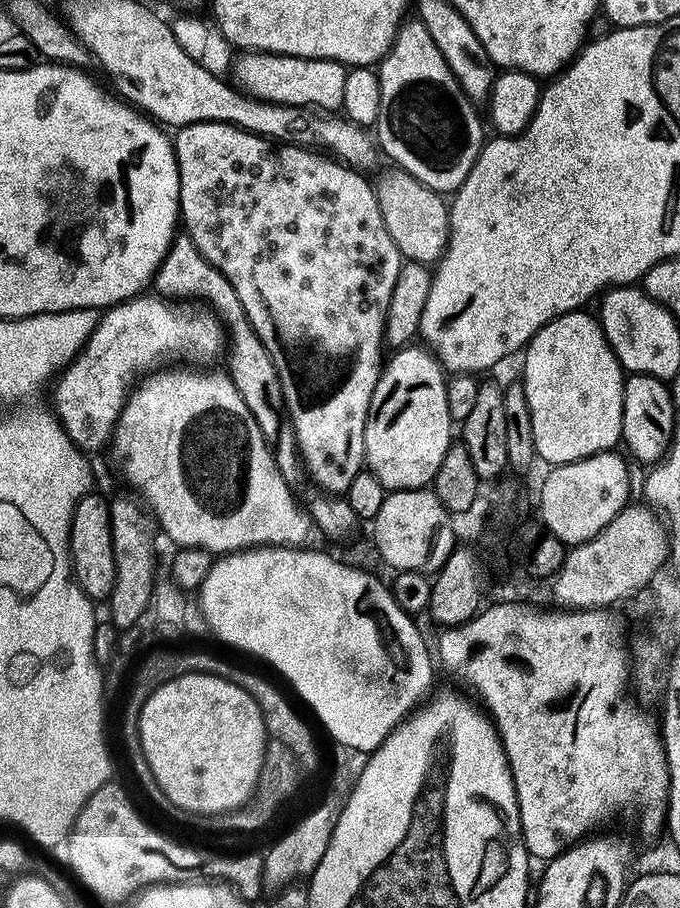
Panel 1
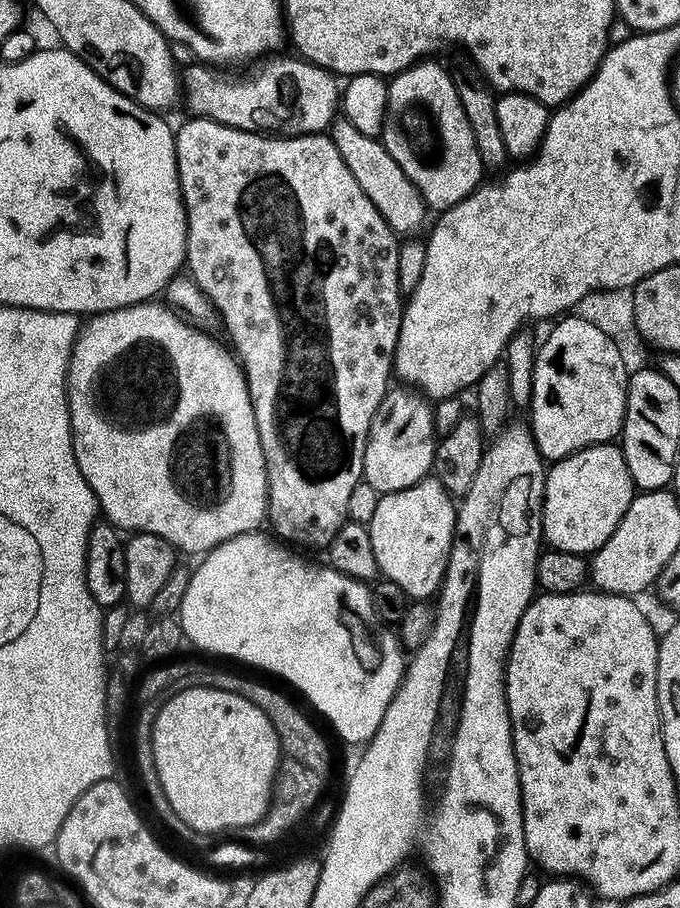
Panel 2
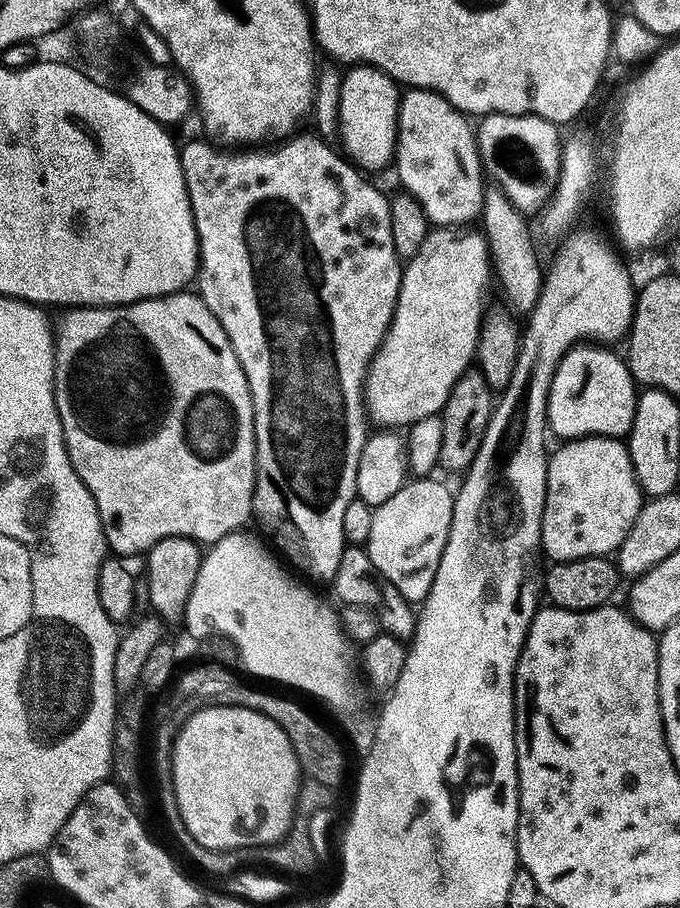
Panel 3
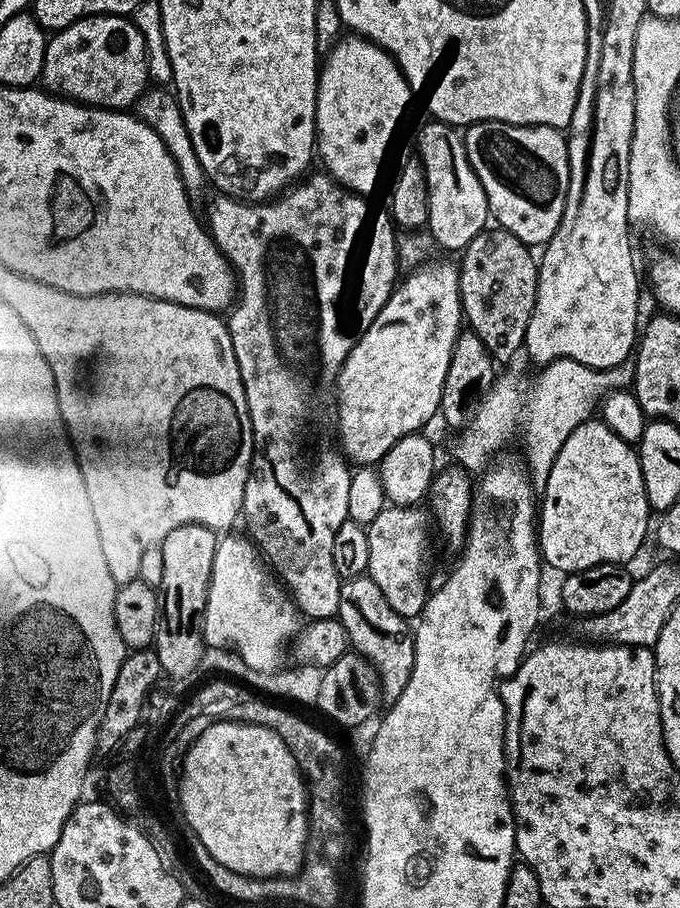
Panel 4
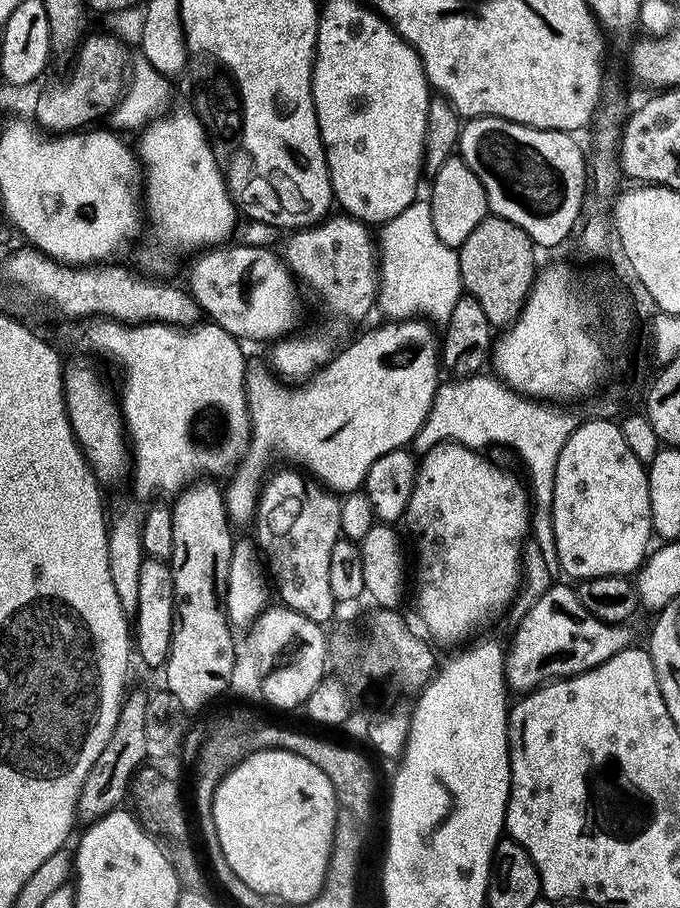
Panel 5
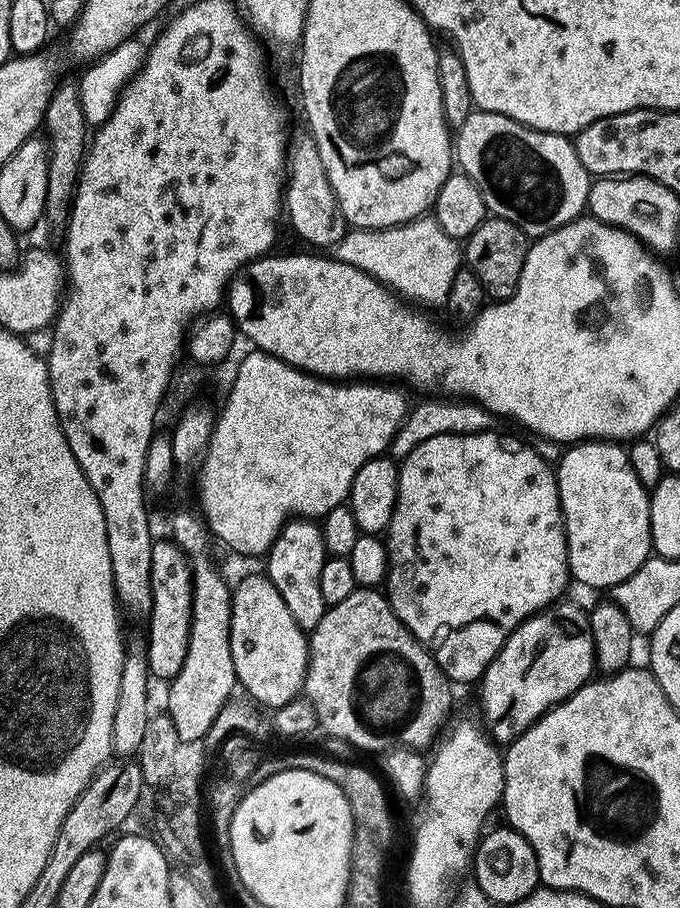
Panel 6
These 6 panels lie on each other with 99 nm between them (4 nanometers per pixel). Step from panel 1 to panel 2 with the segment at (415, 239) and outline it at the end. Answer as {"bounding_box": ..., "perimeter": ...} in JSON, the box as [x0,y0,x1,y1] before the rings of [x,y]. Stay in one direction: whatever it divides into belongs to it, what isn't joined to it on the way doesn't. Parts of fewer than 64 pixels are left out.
{"bounding_box":[328,116,428,236],"perimeter":[[[343,116],[333,120],[328,134],[338,148],[342,160],[349,167],[350,172],[354,174],[354,178],[357,179],[366,196],[374,202],[392,231],[400,236],[417,233],[416,230],[423,224],[426,214],[428,214],[428,207],[419,190],[406,178],[405,172],[398,166],[394,158],[390,157],[383,143],[375,137],[362,134]]]}

